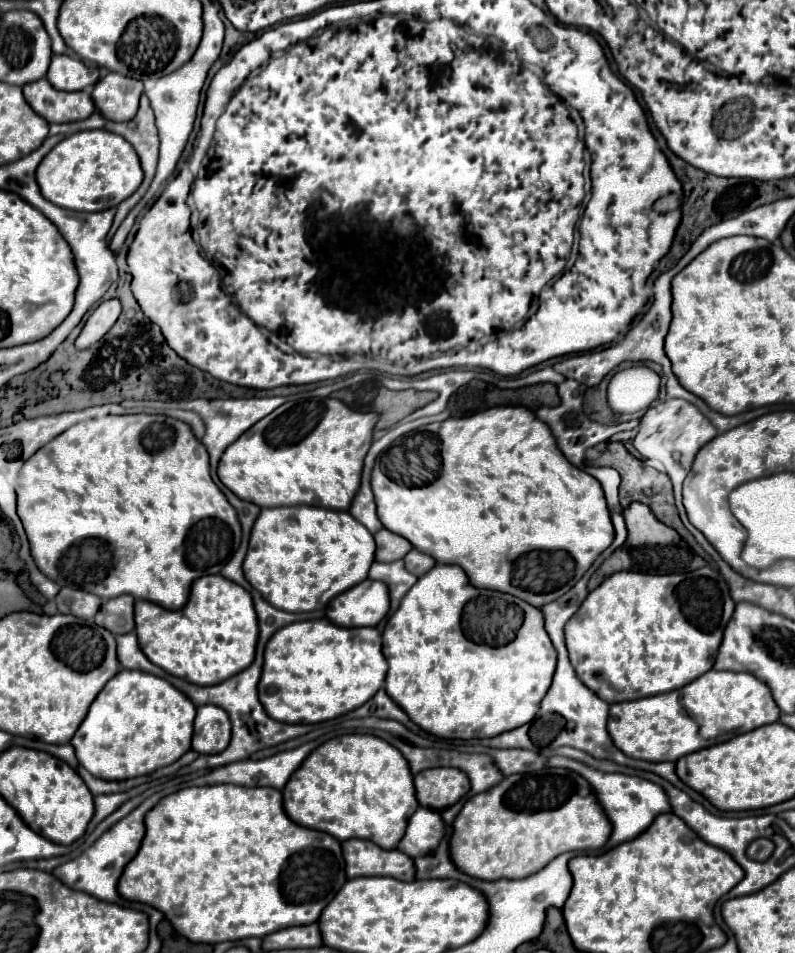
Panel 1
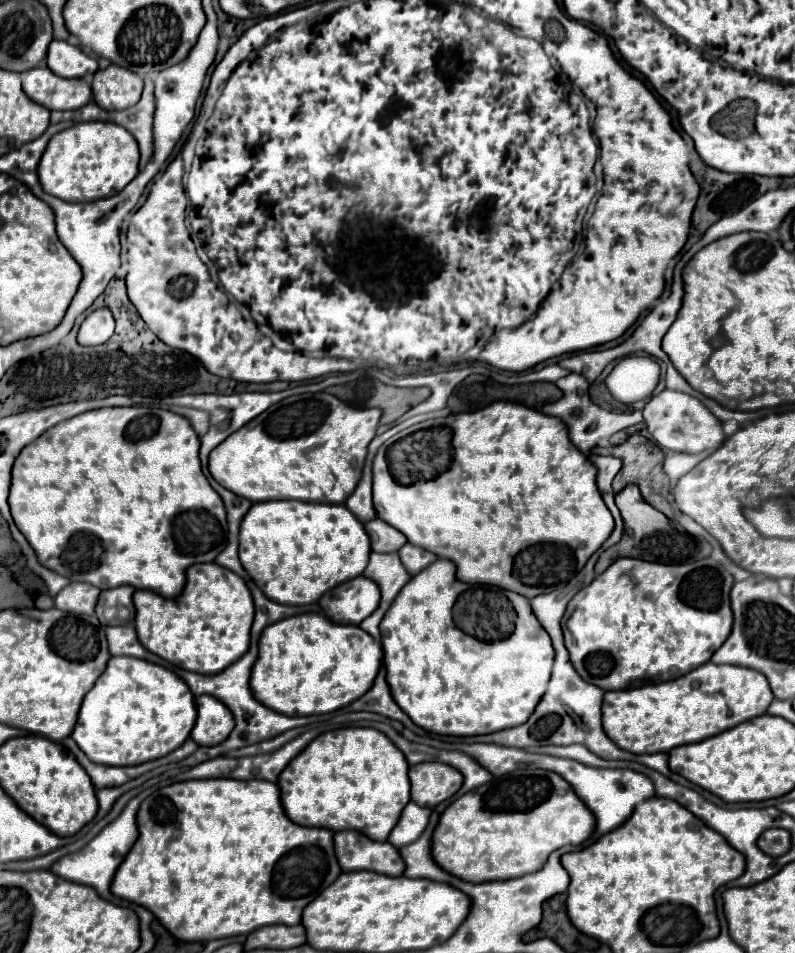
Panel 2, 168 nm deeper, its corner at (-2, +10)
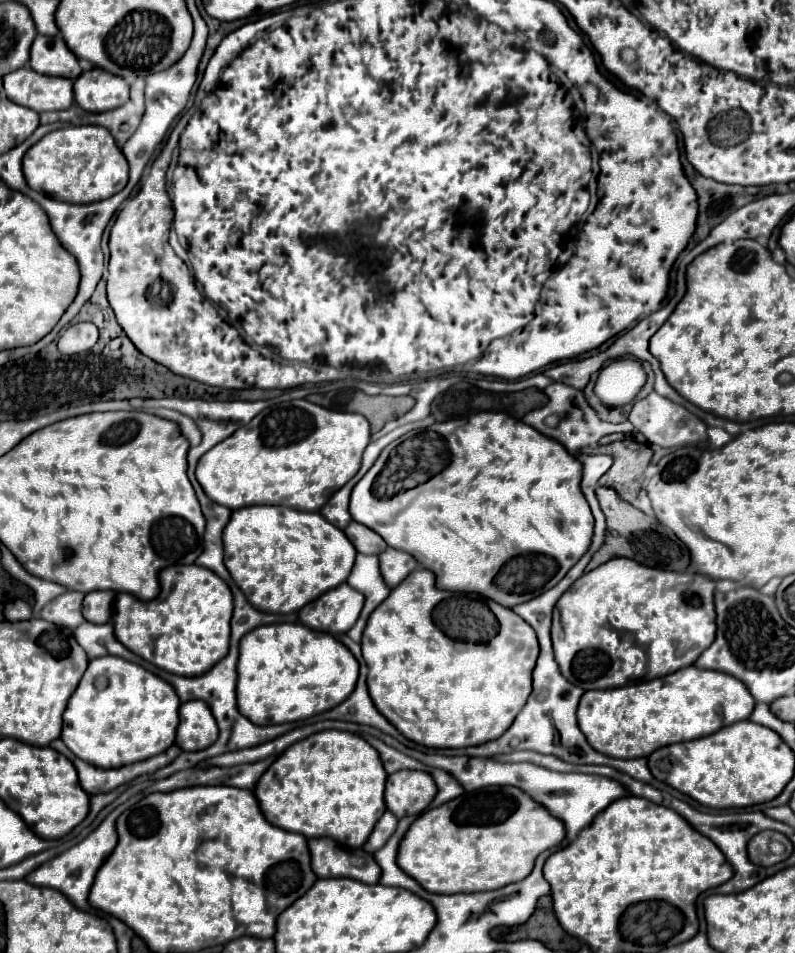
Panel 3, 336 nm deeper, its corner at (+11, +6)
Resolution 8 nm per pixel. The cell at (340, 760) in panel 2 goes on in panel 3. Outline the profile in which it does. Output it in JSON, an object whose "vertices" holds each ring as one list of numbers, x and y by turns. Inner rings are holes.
{"vertices":[[317,732,281,752,263,772,253,794,267,822,309,838,327,836,345,848,361,848,385,812,385,770,377,752,351,732]]}

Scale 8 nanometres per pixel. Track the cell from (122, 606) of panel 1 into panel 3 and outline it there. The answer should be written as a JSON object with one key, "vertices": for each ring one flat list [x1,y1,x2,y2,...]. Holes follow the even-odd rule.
{"vertices":[[111,590,103,592,89,592,83,600,83,616,85,620,93,624,105,624,111,620,111,608,113,608,115,594]]}

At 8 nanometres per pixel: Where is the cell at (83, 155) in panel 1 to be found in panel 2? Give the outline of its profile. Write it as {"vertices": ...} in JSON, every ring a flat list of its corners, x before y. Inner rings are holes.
{"vertices":[[80,122,58,132,42,154,38,174,42,188,66,202,90,202,118,194,138,176,140,150,126,132,114,122]]}

